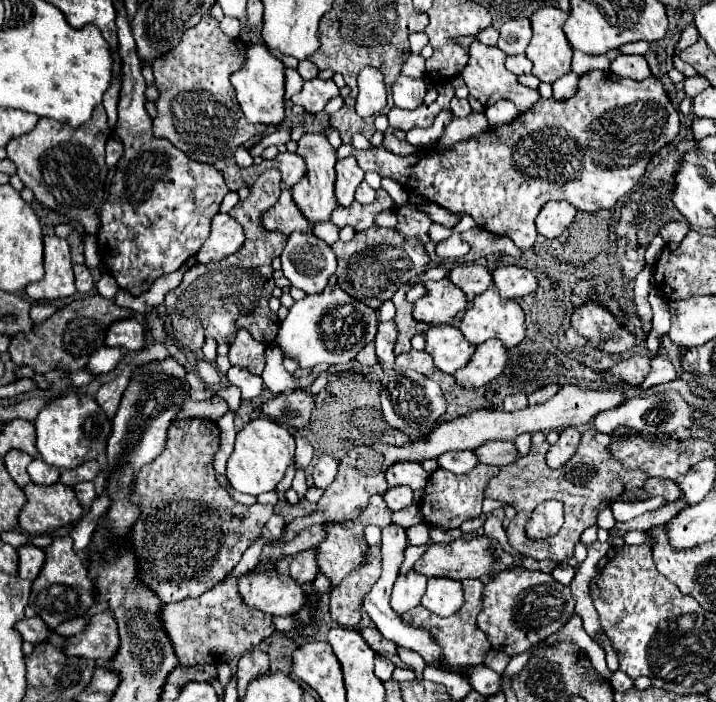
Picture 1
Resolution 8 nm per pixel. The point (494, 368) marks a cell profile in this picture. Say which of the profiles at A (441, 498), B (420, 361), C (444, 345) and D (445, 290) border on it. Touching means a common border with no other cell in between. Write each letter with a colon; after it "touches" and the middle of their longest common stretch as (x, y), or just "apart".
A: apart
B: apart
C: touches (467, 361)
D: apart

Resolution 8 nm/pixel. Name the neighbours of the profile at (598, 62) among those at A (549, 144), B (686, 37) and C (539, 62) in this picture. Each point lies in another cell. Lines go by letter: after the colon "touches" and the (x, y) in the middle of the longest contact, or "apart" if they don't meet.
A: touches (595, 69)
B: apart
C: touches (571, 59)

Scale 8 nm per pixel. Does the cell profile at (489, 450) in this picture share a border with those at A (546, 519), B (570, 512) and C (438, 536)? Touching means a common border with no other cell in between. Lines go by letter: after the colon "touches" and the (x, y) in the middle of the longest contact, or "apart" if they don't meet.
A: apart
B: touches (510, 462)
C: apart

